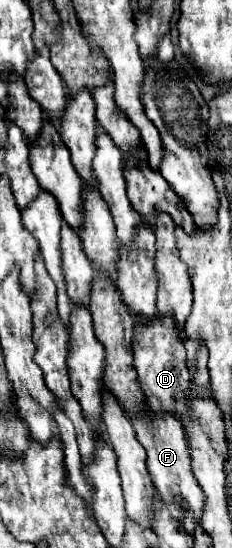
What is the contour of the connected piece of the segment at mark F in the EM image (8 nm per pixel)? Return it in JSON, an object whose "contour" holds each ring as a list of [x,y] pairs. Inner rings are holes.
{"contour":[[[145,413],[143,417],[137,417],[133,421],[133,427],[137,431],[137,439],[147,451],[147,469],[151,473],[153,485],[159,493],[159,497],[165,503],[177,503],[181,505],[185,517],[183,517],[183,529],[193,531],[193,527],[199,527],[203,509],[205,509],[205,493],[201,485],[197,483],[195,475],[191,473],[191,457],[189,457],[189,447],[185,441],[185,431],[181,423],[171,417],[171,415],[155,415],[155,413]]]}

